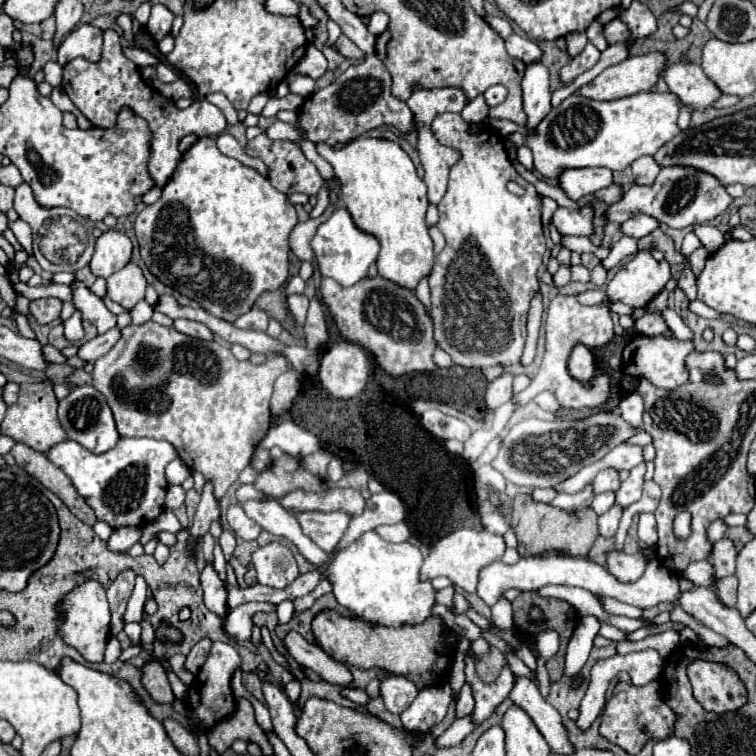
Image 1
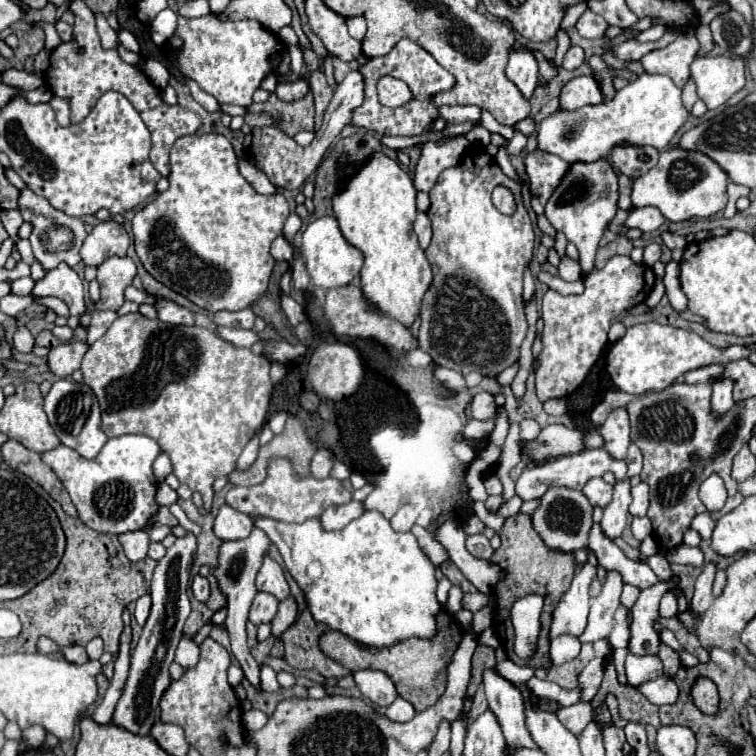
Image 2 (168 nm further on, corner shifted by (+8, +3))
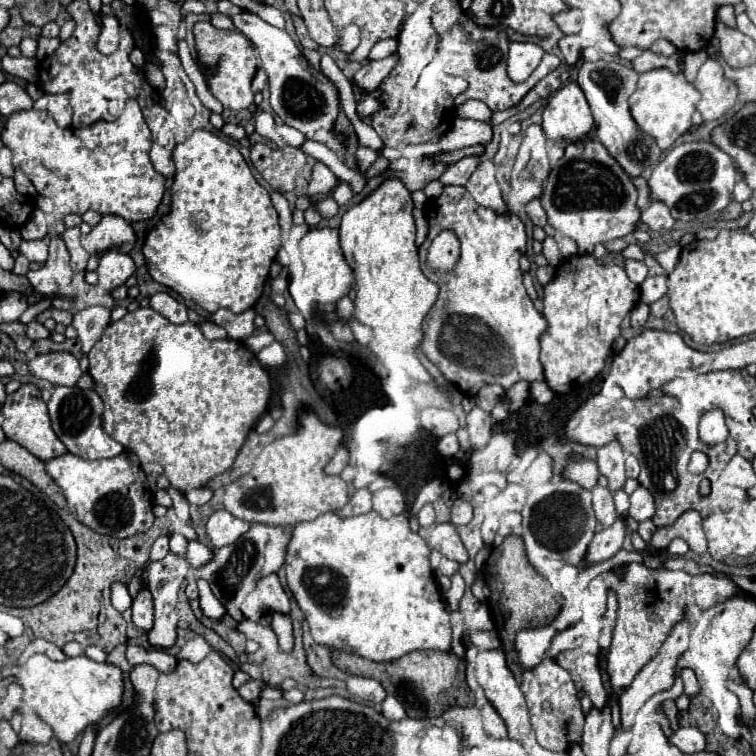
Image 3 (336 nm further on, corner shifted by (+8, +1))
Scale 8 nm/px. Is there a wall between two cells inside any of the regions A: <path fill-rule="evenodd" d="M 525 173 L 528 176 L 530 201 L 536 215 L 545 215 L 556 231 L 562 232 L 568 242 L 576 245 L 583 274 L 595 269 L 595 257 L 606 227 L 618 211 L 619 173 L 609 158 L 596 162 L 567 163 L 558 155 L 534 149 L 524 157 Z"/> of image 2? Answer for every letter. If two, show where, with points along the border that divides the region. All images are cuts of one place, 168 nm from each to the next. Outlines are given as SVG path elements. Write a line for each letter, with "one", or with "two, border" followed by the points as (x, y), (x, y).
A: two, border (570, 164), (547, 199), (543, 213)

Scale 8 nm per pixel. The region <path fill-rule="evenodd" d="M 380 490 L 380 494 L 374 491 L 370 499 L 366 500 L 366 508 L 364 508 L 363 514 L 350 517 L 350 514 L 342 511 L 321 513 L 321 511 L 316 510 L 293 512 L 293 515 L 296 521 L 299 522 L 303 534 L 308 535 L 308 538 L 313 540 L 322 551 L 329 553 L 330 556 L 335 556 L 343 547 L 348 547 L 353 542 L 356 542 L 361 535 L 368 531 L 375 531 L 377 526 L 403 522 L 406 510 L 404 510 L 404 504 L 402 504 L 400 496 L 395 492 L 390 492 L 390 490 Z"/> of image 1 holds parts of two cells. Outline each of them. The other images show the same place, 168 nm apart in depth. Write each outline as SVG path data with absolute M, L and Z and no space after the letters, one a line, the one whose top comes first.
M380 490L380 494L374 491L370 499L366 500L366 508L364 508L363 514L351 517L348 529L345 530L343 537L340 537L330 556L337 555L343 547L350 546L366 532L375 531L379 525L403 522L406 510L404 510L400 496L395 492L390 492L390 490Z
M321 511L293 512L294 518L299 522L303 534L313 540L322 551L331 554L335 550L340 537L348 529L351 522L350 514L335 511L321 513Z

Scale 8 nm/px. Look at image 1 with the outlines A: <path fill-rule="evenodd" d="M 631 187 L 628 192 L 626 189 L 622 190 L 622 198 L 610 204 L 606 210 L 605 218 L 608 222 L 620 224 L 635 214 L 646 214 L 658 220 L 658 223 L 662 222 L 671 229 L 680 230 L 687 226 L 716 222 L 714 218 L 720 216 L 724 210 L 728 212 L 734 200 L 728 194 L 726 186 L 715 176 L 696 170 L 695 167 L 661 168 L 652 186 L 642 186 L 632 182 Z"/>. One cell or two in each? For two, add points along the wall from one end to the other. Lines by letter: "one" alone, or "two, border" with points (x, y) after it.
A: one

